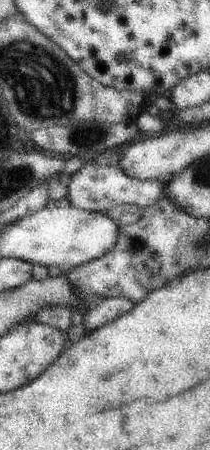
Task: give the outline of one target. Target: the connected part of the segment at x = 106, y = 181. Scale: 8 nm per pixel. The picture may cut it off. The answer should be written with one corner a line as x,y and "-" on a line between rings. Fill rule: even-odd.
96,162
93,164
83,164
83,166
71,175
69,183
67,183
67,195
70,206
74,206
81,210
94,213
108,213
116,206
124,206
125,204
140,206
145,208
156,200
165,197
165,185
161,181
156,180
137,180
128,177
118,166
103,166

